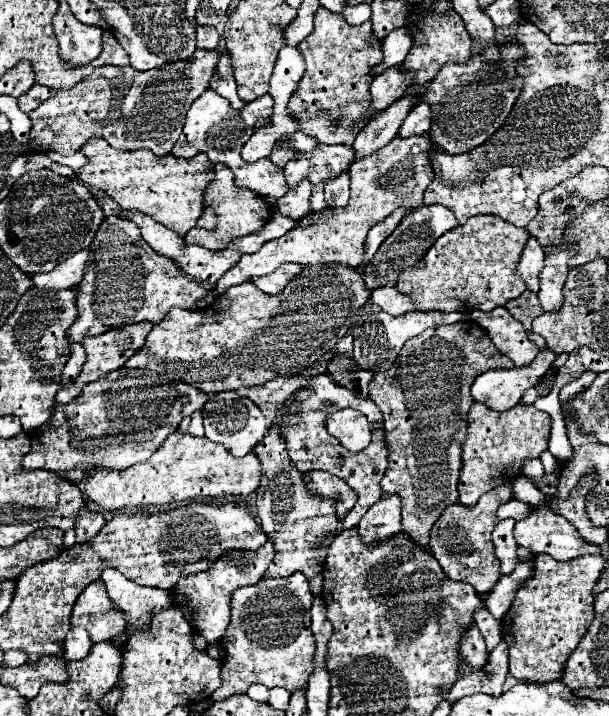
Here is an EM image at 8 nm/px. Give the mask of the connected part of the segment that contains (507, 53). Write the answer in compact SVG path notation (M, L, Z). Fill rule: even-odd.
M516 40L498 44L500 60L488 62L480 54L474 54L466 64L444 64L434 76L432 84L418 90L420 96L414 104L426 102L432 108L432 128L428 132L430 140L448 154L470 152L472 148L486 142L512 112L518 94L522 92L522 78L516 72L518 60L524 58L524 48Z

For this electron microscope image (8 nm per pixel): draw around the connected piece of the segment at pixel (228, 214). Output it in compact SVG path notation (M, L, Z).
M216 164L216 180L206 190L206 200L204 202L206 202L206 206L212 206L216 210L216 216L218 216L216 230L192 228L184 236L184 240L188 244L198 244L202 248L226 248L232 240L260 230L264 226L264 222L270 218L270 208L266 208L266 200L262 196L258 196L256 192L252 192L252 190L238 188L234 184L232 170L224 164Z

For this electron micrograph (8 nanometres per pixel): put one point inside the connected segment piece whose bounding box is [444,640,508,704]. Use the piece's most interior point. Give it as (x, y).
(490, 679)

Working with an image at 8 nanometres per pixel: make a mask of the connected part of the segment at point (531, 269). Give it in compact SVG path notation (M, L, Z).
M530 236L520 262L518 262L518 274L522 280L526 280L528 290L534 294L540 290L540 278L538 272L544 268L544 251L537 238Z

